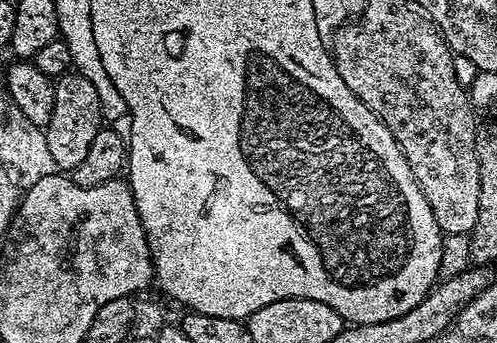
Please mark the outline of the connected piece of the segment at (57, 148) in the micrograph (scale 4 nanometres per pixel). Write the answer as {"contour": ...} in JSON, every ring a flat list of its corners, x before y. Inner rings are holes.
{"contour":[[68,71,55,81,55,98,53,99,53,119,45,127,49,152,53,154,56,170,70,171,85,159,93,139,97,139,97,131,104,124,101,103,93,83,80,73]]}

